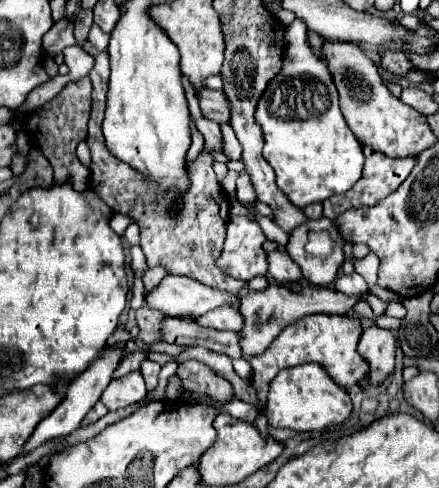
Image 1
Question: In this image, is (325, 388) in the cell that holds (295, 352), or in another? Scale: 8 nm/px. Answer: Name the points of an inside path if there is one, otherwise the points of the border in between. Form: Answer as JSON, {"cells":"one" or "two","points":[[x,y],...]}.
{"cells":"two","points":[[278,375],[278,372],[286,368],[299,366],[300,364],[318,363],[326,369],[327,375],[330,375],[330,378],[339,387],[346,389]]}

